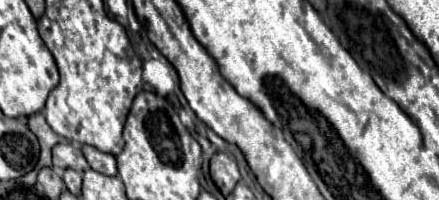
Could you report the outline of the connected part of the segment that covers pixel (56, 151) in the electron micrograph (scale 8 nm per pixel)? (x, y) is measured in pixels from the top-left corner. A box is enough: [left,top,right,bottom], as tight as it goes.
[53,142,89,172]

